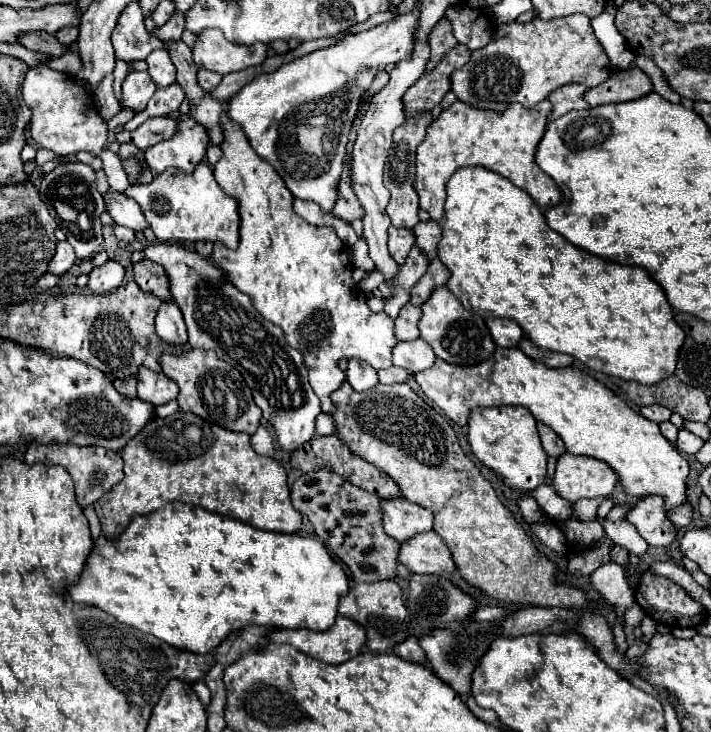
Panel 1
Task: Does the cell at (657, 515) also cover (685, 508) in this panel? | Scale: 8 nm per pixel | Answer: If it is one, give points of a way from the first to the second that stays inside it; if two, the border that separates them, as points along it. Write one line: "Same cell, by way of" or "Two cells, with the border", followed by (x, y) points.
Two cells, with the border (669, 510), (668, 517), (670, 518), (670, 521), (674, 523), (674, 525), (679, 529)

